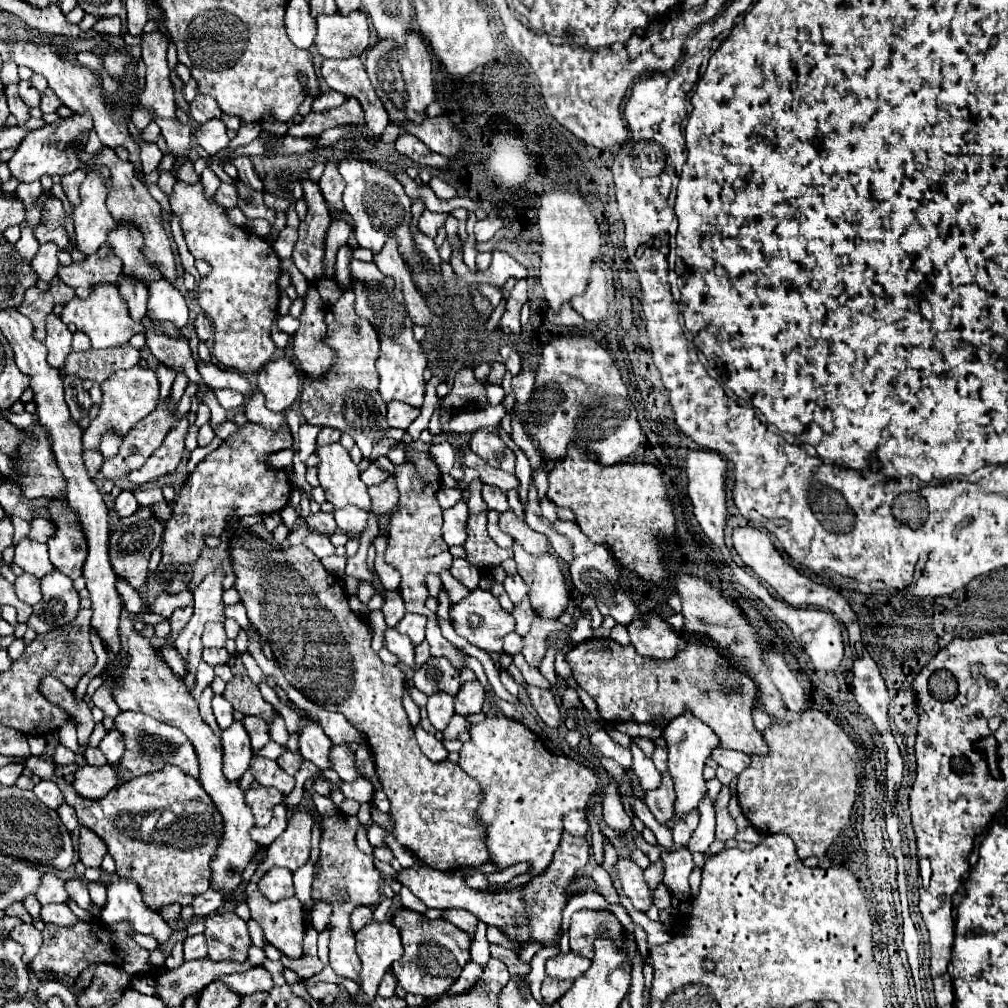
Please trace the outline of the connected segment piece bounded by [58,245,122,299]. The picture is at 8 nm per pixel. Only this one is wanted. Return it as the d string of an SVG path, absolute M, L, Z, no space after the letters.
M102 245L94 255L82 261L72 261L70 265L58 267L58 277L66 285L70 285L80 299L88 297L92 285L102 281L118 283L120 275L122 275L122 261L118 257L112 257L106 245Z

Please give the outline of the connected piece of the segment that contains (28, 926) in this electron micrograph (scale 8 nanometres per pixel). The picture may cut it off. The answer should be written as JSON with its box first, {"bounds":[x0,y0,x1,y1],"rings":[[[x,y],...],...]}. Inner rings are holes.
{"bounds":[10,923,42,965],"rings":[[[20,923],[10,931],[10,937],[24,947],[24,963],[28,965],[42,945],[42,933],[32,923]]]}

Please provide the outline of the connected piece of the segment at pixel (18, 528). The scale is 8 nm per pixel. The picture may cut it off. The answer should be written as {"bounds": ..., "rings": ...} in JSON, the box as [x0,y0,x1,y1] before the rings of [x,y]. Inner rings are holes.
{"bounds":[10,516,30,545],"rings":[[[11,516],[10,518],[14,525],[14,545],[17,545],[25,536],[28,536],[30,532],[30,524],[16,516]]]}

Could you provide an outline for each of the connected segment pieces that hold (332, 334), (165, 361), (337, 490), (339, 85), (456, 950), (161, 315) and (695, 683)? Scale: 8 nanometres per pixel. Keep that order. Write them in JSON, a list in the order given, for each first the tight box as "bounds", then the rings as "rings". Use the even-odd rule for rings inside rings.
[{"bounds":[292,291,388,451],"rings":[[[344,291],[324,317],[328,325],[324,343],[336,353],[336,363],[330,367],[330,371],[322,379],[312,379],[302,373],[298,357],[292,357],[292,363],[302,377],[298,411],[302,413],[304,421],[320,427],[338,427],[354,437],[360,451],[372,451],[372,443],[384,435],[384,429],[388,429],[386,403],[378,393],[378,371],[374,365],[378,359],[380,343],[374,327],[356,315],[354,299],[356,297],[352,291]]]},{"bounds":[142,317,210,401],"rings":[[[144,317],[142,323],[146,325],[144,335],[146,335],[146,345],[152,351],[152,355],[162,365],[166,365],[168,369],[172,369],[176,373],[184,373],[190,383],[196,383],[198,385],[198,399],[202,401],[202,397],[206,395],[206,391],[210,387],[206,387],[206,383],[202,383],[202,375],[198,375],[198,369],[196,369],[196,363],[192,359],[192,351],[188,347],[188,341],[186,339],[178,341],[178,339],[164,335],[164,333],[154,331],[148,317]]]},{"bounds":[314,443,372,511],"rings":[[[340,443],[318,445],[314,451],[320,459],[318,479],[326,493],[326,499],[336,507],[356,505],[370,511],[372,499],[368,487],[360,479],[360,469]]]},{"bounds":[320,57,390,135],"rings":[[[360,57],[324,59],[320,73],[330,89],[340,91],[342,95],[348,95],[348,97],[352,95],[360,101],[360,105],[366,113],[366,127],[374,135],[380,135],[386,129],[390,119],[366,75],[366,69],[364,69],[364,63],[360,61]]]},{"bounds":[392,909,470,997],"rings":[[[398,909],[392,917],[392,923],[400,929],[404,955],[400,963],[392,963],[392,973],[396,981],[402,985],[406,993],[422,995],[422,997],[438,997],[444,995],[454,981],[436,981],[438,977],[452,977],[456,979],[462,967],[470,959],[470,935],[460,931],[448,921],[428,919],[410,909]]]},{"bounds":[148,279,188,327],"rings":[[[160,279],[150,283],[150,301],[148,301],[148,317],[172,321],[176,327],[184,327],[188,321],[188,305],[182,293],[168,281]]]},{"bounds":[566,637,768,755],"rings":[[[592,637],[586,643],[578,643],[566,655],[566,661],[572,667],[572,677],[596,701],[604,721],[668,721],[690,709],[716,731],[722,747],[748,755],[766,755],[768,751],[762,733],[752,723],[756,683],[704,637],[692,637],[674,659],[664,661],[638,655],[632,643],[622,647],[612,639]]]}]

